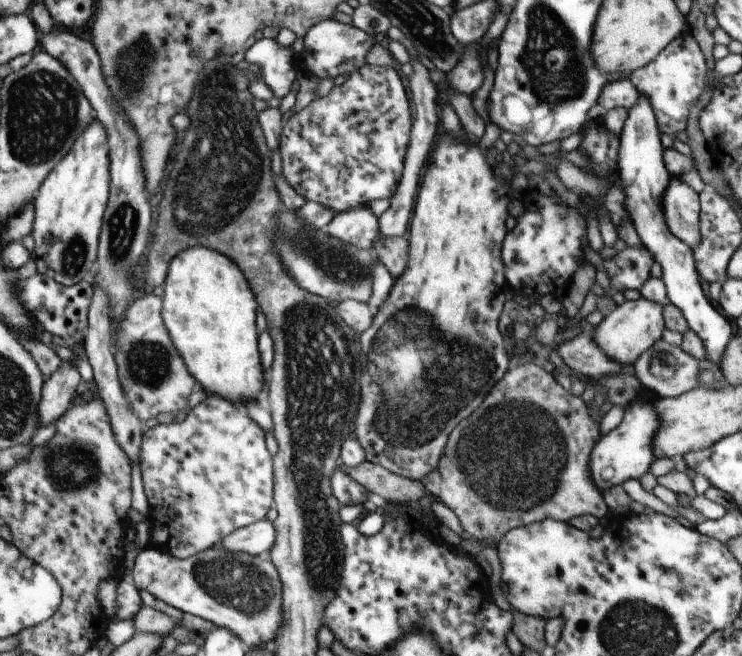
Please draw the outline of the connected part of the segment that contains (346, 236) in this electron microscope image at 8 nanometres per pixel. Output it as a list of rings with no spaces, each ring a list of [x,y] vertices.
[[[358,207],[336,215],[336,218],[325,226],[326,236],[338,238],[343,248],[352,244],[356,248],[371,248],[379,236],[379,220],[370,207]]]

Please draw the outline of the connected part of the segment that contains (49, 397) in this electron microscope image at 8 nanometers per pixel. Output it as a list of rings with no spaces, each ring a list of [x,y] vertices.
[[[64,362],[60,364],[60,368],[48,378],[46,384],[43,386],[43,398],[39,404],[39,426],[49,426],[56,424],[75,399],[77,394],[76,388],[80,384],[81,376],[76,368],[74,362]]]

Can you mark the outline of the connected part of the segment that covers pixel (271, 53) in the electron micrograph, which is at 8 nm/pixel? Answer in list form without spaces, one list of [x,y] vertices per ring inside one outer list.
[[[263,37],[246,46],[245,60],[260,66],[264,82],[276,98],[284,98],[292,90],[299,72],[293,64],[292,47],[280,46],[276,39]]]

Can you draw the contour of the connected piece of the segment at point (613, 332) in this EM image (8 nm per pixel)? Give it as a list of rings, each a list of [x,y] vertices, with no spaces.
[[[641,298],[618,305],[616,310],[610,312],[610,315],[604,317],[601,323],[594,327],[592,339],[608,358],[620,362],[622,366],[633,367],[646,350],[650,350],[656,342],[663,339],[665,329],[663,306]]]

